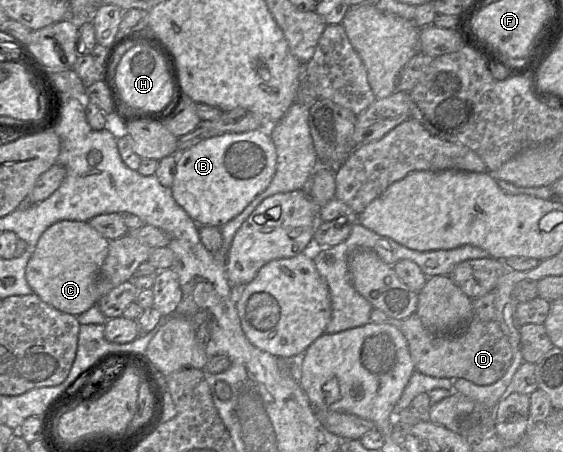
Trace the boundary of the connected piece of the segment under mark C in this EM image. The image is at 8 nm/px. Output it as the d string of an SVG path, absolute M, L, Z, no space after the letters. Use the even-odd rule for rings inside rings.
M61 220L40 237L26 267L26 280L42 301L57 310L79 316L96 305L98 275L108 255L109 240L88 222Z

